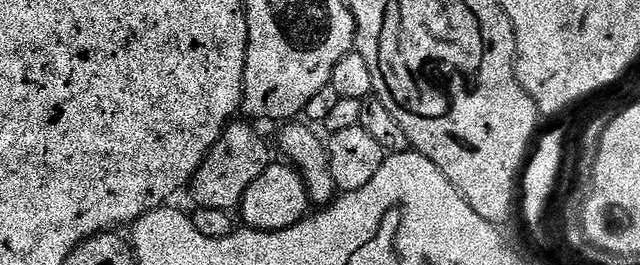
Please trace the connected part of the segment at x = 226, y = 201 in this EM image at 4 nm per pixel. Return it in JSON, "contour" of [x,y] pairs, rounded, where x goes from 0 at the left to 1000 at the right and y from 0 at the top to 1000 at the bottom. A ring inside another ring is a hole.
{"contour":[[[375,460],[358,464],[347,517],[341,517],[334,562],[328,562],[328,577],[306,645],[297,694],[297,725],[300,721],[300,751],[308,785],[367,800],[378,743],[384,743],[384,713],[391,713],[391,698],[397,698],[397,683],[403,683],[403,668],[409,668],[419,630],[422,589],[411,517],[392,479],[392,460]]]}

